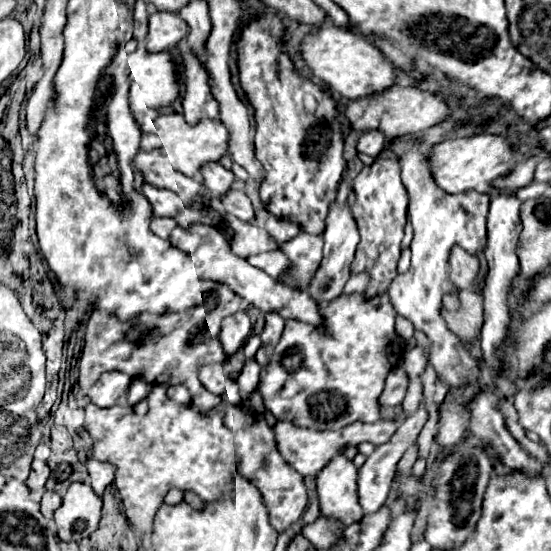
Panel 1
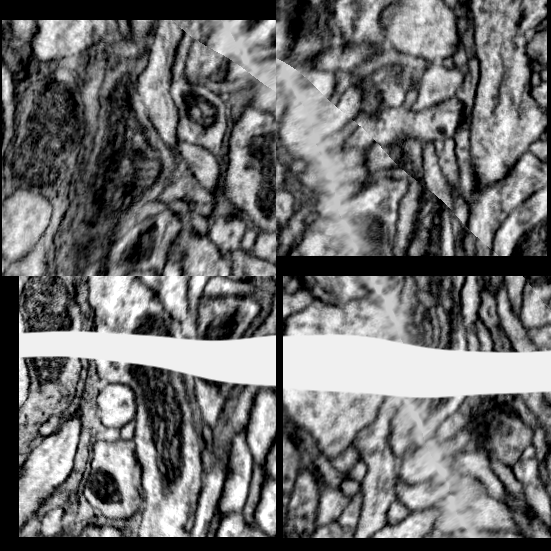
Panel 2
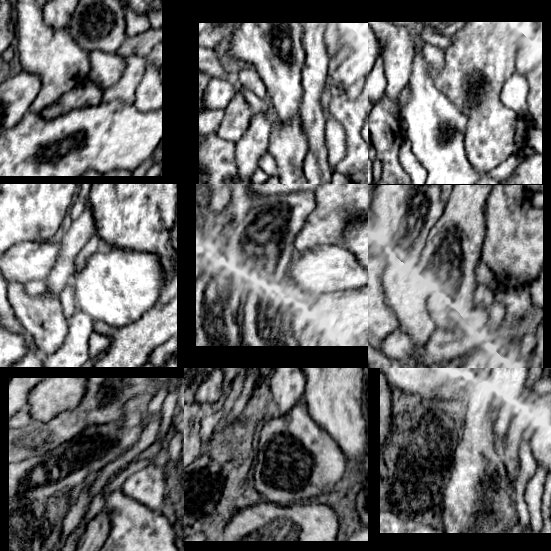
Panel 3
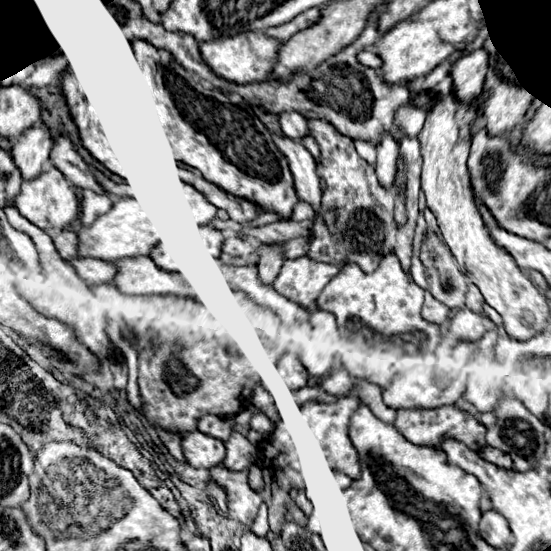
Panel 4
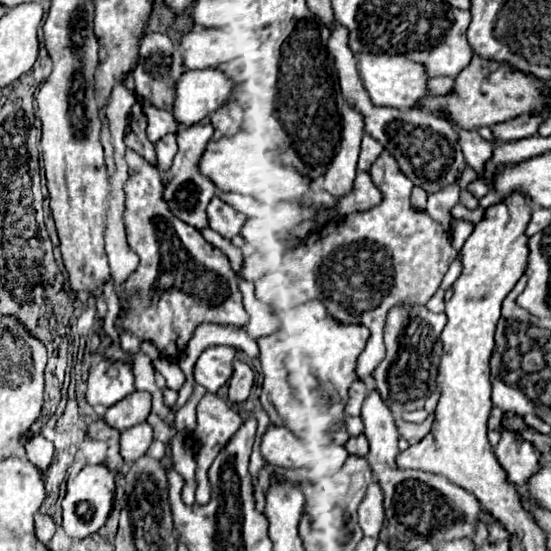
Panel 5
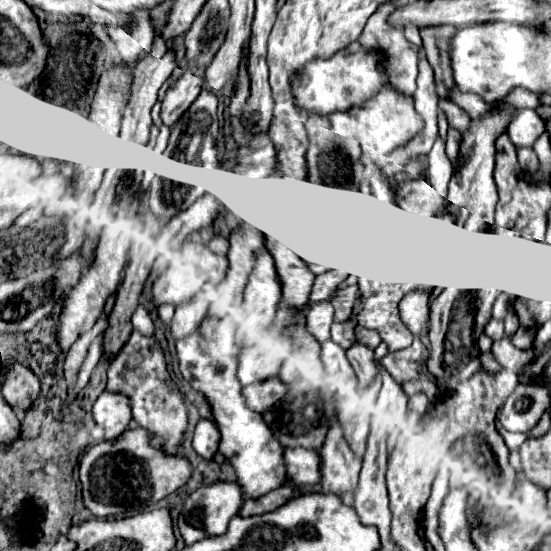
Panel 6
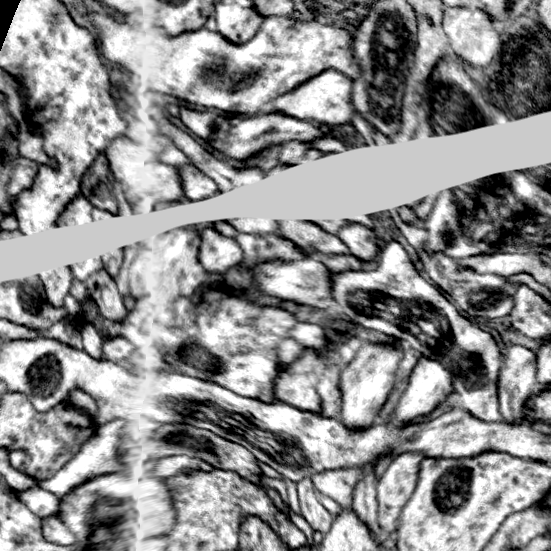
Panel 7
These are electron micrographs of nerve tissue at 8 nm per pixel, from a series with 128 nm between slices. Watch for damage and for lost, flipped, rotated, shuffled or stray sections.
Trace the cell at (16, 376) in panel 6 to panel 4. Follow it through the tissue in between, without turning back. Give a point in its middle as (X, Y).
(199, 545)

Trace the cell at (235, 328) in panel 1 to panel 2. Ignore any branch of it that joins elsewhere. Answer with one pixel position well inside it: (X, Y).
(235, 491)

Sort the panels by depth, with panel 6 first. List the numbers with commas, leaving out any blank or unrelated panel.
6, 3, 7, 2, 5, 4, 1

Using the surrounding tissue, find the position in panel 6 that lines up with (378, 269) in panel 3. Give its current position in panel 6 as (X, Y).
(384, 300)

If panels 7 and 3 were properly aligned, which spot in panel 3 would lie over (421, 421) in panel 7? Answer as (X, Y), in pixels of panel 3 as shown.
(341, 252)

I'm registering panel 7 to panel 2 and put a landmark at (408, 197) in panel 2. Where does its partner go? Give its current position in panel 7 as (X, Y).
(252, 416)

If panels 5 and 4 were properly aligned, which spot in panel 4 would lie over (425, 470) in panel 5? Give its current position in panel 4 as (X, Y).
(527, 338)

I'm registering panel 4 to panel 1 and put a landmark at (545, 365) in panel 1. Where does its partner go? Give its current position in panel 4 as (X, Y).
(516, 181)

